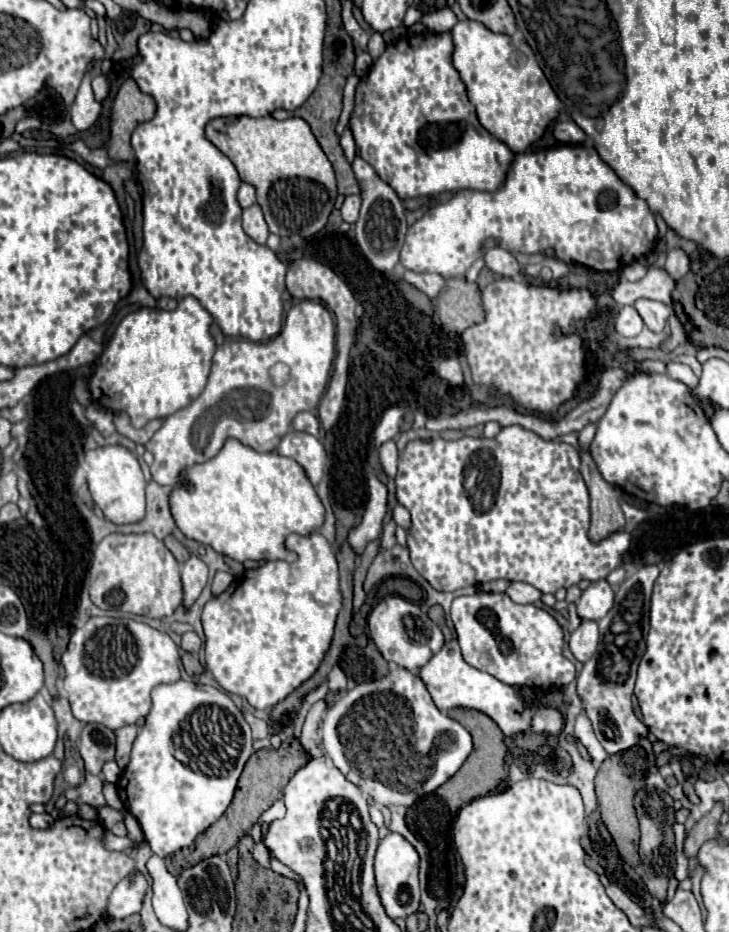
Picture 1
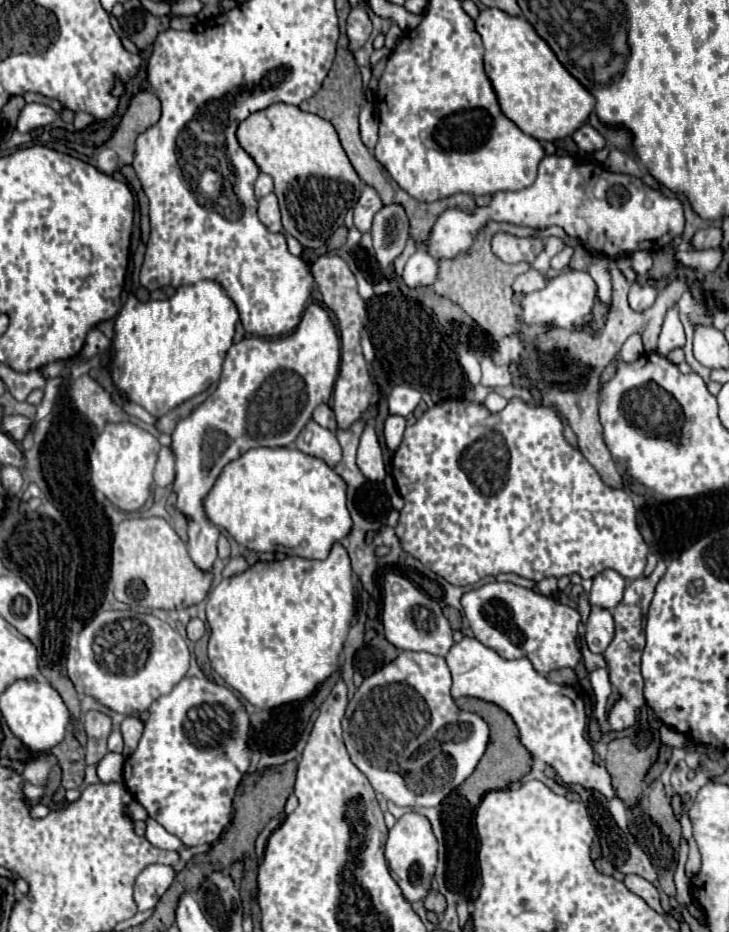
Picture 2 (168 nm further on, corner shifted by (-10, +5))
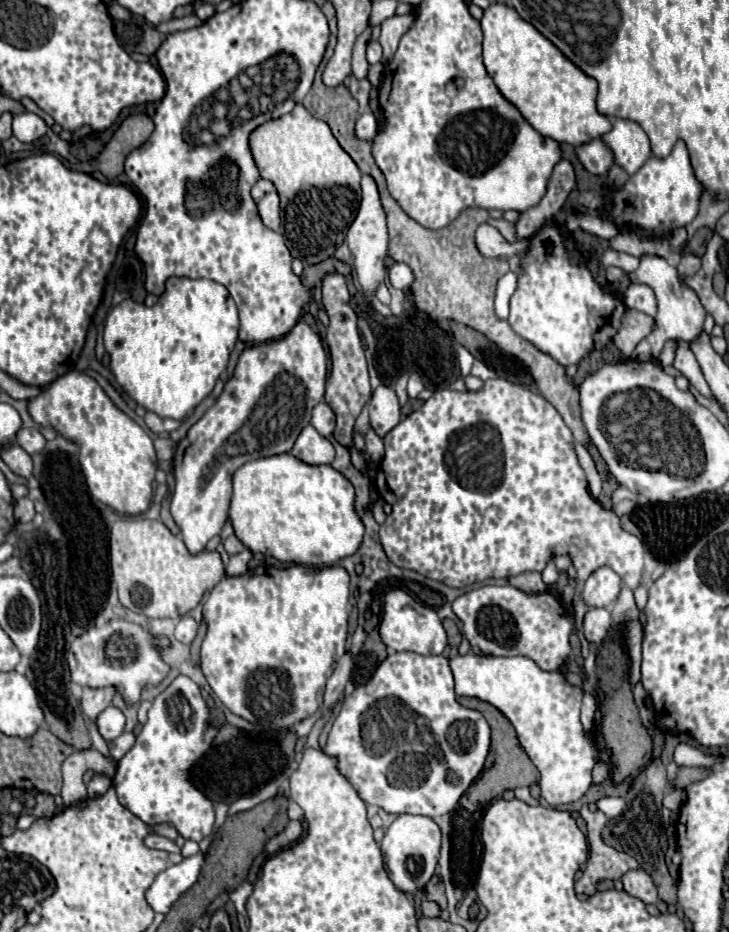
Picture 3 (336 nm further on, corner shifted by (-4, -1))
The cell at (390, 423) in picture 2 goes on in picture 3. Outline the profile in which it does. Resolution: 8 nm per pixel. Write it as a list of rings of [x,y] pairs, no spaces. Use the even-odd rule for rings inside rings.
[[[378,385],[370,399],[370,425],[372,429],[384,437],[392,427],[400,423],[400,405],[394,389],[388,385]]]

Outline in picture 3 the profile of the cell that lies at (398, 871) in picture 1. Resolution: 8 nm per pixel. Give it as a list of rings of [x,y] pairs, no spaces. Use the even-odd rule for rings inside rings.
[[[398,815],[394,823],[386,829],[384,839],[380,843],[390,881],[404,893],[406,891],[414,893],[424,889],[424,885],[430,881],[430,877],[436,871],[436,863],[440,857],[440,841],[442,841],[440,827],[430,817]]]

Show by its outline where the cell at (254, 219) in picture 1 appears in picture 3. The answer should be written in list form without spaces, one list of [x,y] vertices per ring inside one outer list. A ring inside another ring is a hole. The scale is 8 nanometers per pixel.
[[[276,191],[268,193],[262,201],[258,201],[258,211],[260,211],[264,225],[278,231],[278,227],[280,227],[280,199],[278,199]]]

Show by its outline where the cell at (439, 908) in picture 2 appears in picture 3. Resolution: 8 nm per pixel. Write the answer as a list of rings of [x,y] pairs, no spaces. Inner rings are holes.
[[[434,875],[428,883],[426,883],[426,887],[424,887],[424,893],[426,893],[426,897],[428,899],[432,899],[432,901],[436,901],[444,911],[446,911],[446,897],[444,897],[444,883],[440,881],[440,877],[438,875]]]

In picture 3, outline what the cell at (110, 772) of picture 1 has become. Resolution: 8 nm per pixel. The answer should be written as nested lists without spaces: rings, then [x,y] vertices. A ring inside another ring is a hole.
[[[108,705],[98,717],[96,717],[96,725],[98,725],[98,731],[100,735],[106,739],[106,741],[112,741],[116,737],[120,737],[124,733],[124,725],[126,725],[126,717],[122,713],[122,709],[114,707],[114,705]]]

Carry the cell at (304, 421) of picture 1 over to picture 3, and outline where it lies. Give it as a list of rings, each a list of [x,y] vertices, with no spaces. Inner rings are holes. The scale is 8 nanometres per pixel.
[[[320,401],[314,411],[312,411],[312,421],[314,429],[322,435],[322,437],[330,437],[332,431],[334,431],[334,425],[336,425],[336,417],[332,413],[332,407],[326,403],[326,401]]]

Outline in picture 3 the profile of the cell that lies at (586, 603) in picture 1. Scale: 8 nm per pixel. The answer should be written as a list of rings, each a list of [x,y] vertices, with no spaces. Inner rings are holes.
[[[606,565],[596,569],[584,583],[582,597],[588,607],[608,607],[620,593],[622,579]]]

